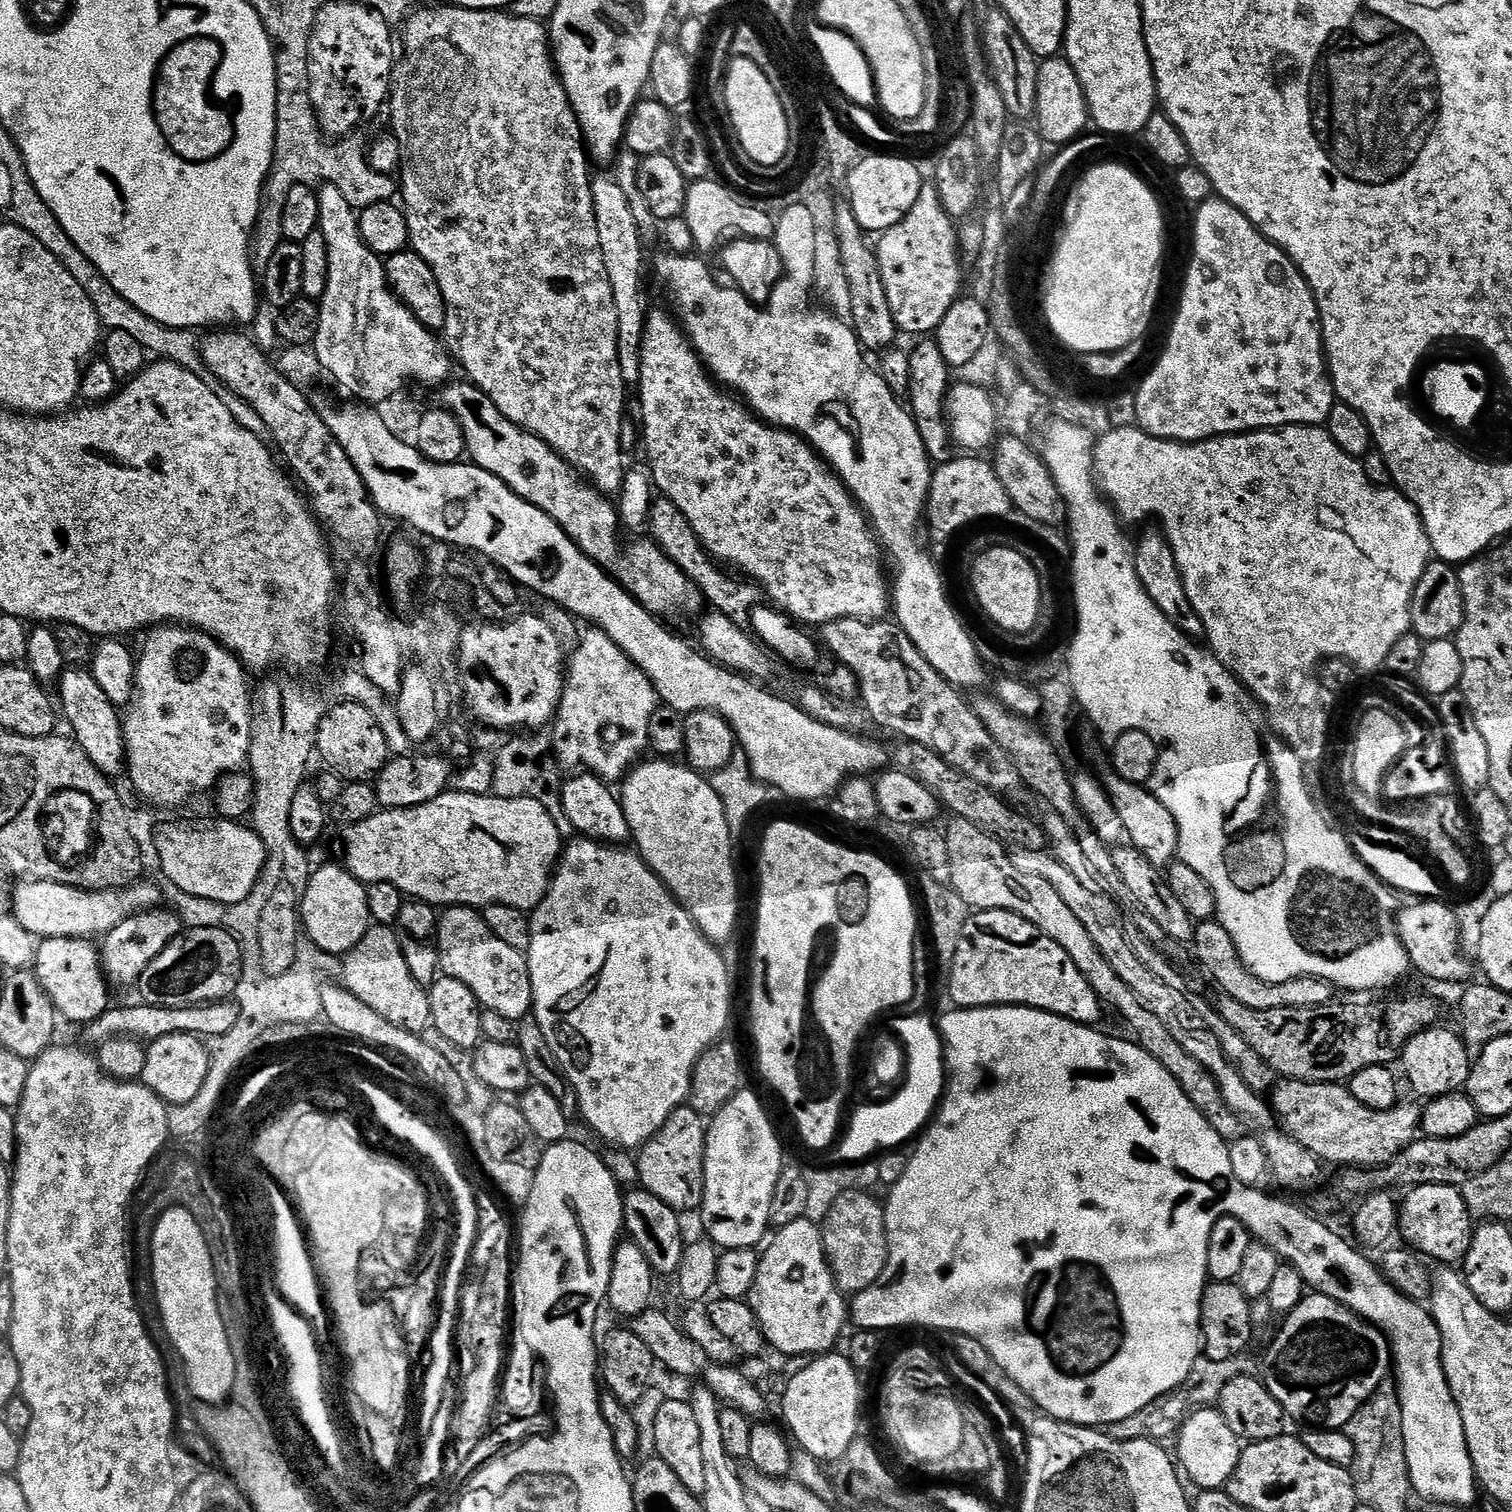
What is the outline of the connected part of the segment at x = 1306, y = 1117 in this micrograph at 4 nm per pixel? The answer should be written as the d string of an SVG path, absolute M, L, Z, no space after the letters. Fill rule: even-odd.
M1296 1080L1296 1094L1290 1092L1288 1110L1294 1110L1294 1096L1296 1096L1296 1128L1289 1130L1287 1135L1291 1139L1302 1143L1312 1151L1320 1162L1328 1164L1348 1164L1344 1166L1359 1166L1364 1170L1378 1169L1387 1166L1408 1144L1417 1139L1422 1128L1422 1112L1412 1104L1406 1102L1392 1108L1378 1110L1364 1105L1359 1101L1348 1086L1343 1083L1312 1083Z

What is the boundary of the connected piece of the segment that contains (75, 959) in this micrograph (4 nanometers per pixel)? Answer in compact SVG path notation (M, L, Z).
M48 939L35 951L34 973L57 1013L77 1026L98 1018L110 1006L109 985L103 972L99 949L89 939Z

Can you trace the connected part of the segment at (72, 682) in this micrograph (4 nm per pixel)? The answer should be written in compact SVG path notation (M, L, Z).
M65 669L61 676L60 706L74 733L73 739L80 746L92 764L101 772L101 775L120 775L126 768L126 753L124 751L124 737L122 720L111 701L106 698L100 686L95 682L89 671Z

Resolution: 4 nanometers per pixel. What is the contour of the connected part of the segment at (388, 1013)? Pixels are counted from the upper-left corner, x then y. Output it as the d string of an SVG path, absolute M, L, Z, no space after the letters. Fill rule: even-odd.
M391 927L369 928L362 942L358 942L358 946L351 948L343 957L342 984L370 1006L371 1010L376 1010L378 1014L404 1029L420 1034L429 1027L432 1019L428 992L411 976L400 942L401 937Z

